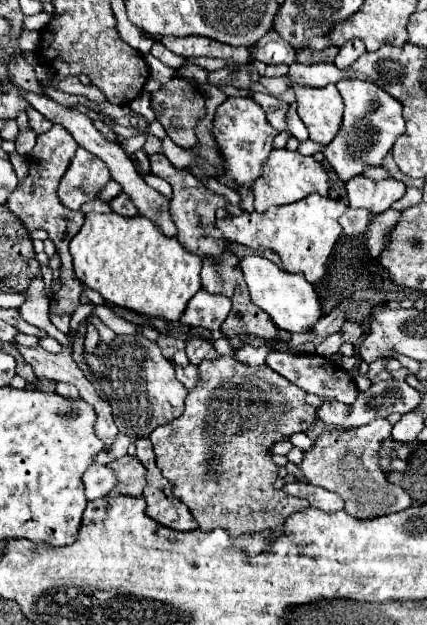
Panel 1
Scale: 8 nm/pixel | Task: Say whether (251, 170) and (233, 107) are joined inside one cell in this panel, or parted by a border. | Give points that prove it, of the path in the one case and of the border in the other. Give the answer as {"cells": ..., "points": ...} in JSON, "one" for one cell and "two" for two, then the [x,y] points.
{"cells":"one","points":[[259,142]]}

